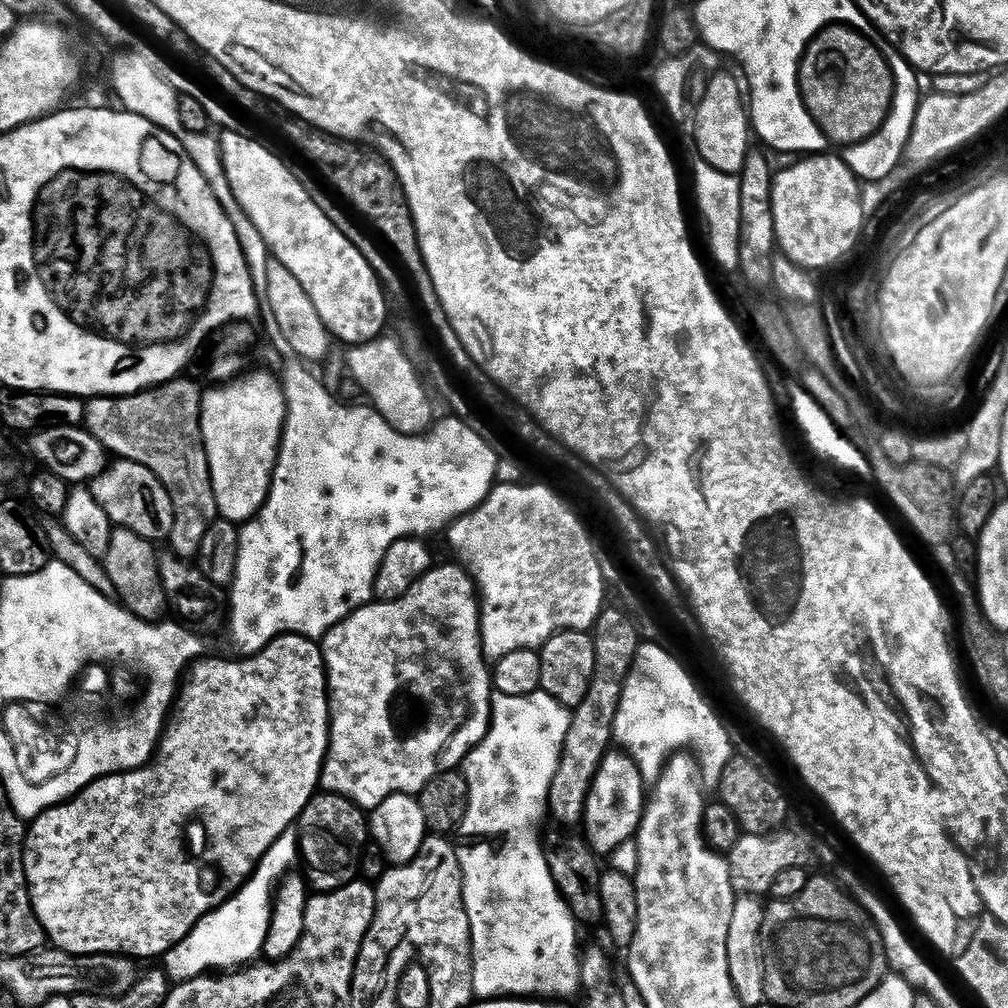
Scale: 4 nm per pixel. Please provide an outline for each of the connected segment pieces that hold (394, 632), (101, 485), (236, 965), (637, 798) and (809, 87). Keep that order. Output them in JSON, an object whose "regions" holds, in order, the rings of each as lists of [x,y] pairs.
{"regions":[[[[437,563],[402,598],[382,600],[366,604],[356,612],[351,612],[341,624],[335,624],[324,637],[324,668],[328,672],[328,710],[330,727],[328,730],[328,756],[324,760],[324,769],[320,775],[320,788],[325,792],[337,792],[353,805],[371,810],[377,808],[386,798],[401,792],[407,796],[416,796],[440,772],[459,769],[468,753],[482,742],[492,723],[492,698],[494,695],[493,673],[484,654],[480,637],[480,612],[482,601],[478,595],[476,581],[472,573],[464,566]]],[[[117,459],[91,481],[90,489],[116,528],[129,528],[134,530],[134,534],[153,542],[167,541],[171,537],[176,511],[168,487],[146,466]]],[[[289,830],[280,835],[274,846],[270,846],[242,887],[226,903],[207,912],[194,930],[182,938],[182,942],[162,957],[162,968],[168,973],[169,981],[185,984],[199,976],[216,974],[221,970],[240,970],[251,965],[264,951],[278,885],[293,871],[291,868],[295,864],[298,864],[298,836]]],[[[610,750],[596,771],[588,804],[584,807],[582,832],[597,857],[611,857],[623,843],[631,841],[640,828],[646,807],[646,782],[640,767],[623,750]]],[[[826,20],[814,30],[810,42],[806,42],[804,47],[799,67],[802,102],[833,145],[849,146],[869,138],[879,131],[890,111],[894,89],[892,70],[883,47],[875,44],[872,35],[875,38],[870,28],[860,28],[859,24],[851,21]]]]}

